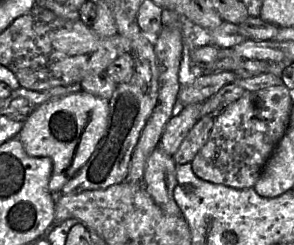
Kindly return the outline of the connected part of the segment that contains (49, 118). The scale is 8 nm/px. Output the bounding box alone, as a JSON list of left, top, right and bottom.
[19,90,109,195]

